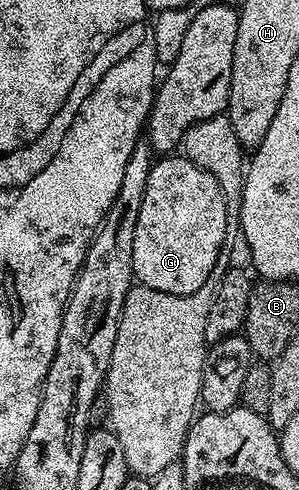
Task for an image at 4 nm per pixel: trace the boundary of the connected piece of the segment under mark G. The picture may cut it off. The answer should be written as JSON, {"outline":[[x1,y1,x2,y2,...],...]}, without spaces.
{"outline":[[161,156,154,161,147,176,147,192,143,192,143,204,139,204,139,220,135,224,135,244,131,252,133,277,155,292,167,292,175,296,187,296,199,292,207,280,214,277,217,257,225,246,225,237,229,234,231,215,219,180,211,176,191,159,178,156]]}

